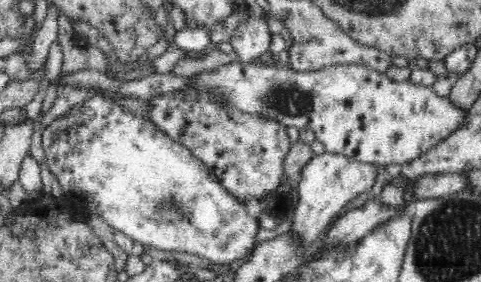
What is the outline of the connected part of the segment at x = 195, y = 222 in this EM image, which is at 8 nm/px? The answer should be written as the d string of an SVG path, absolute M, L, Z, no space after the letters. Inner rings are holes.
M92 95L82 103L72 105L68 111L59 115L48 127L42 128L42 144L45 151L45 159L52 175L58 179L65 196L81 200L82 205L86 205L89 212L97 213L104 218L104 221L118 233L130 237L130 239L137 241L146 247L154 247L160 251L182 251L184 253L199 256L212 264L220 264L228 266L231 263L244 259L251 255L255 249L256 235L258 233L258 222L256 218L248 214L246 206L235 201L233 197L220 185L218 178L215 177L211 171L203 165L199 159L196 159L191 151L184 147L181 143L172 139L166 132L163 132L155 123L150 120L143 119L142 116L132 113L130 109L126 109L124 105L120 105L116 99L104 97L104 95Z

